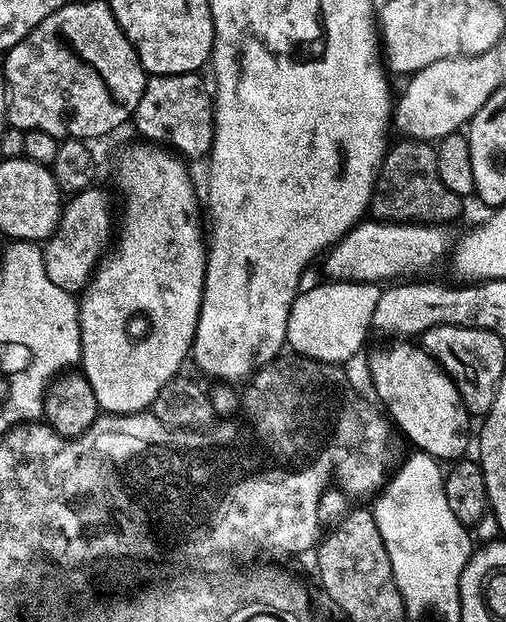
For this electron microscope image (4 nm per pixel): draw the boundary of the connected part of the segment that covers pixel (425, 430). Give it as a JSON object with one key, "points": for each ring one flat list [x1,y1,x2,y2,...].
{"points":[[415,342,395,343,399,344,377,349,367,360,371,384,379,395,378,403,385,409,394,427,398,431,400,428,415,443,414,447,418,451,436,458,462,457,463,447,467,444,463,437,463,427,467,424,469,413,463,407,463,400,455,389,455,383,426,348]]}

